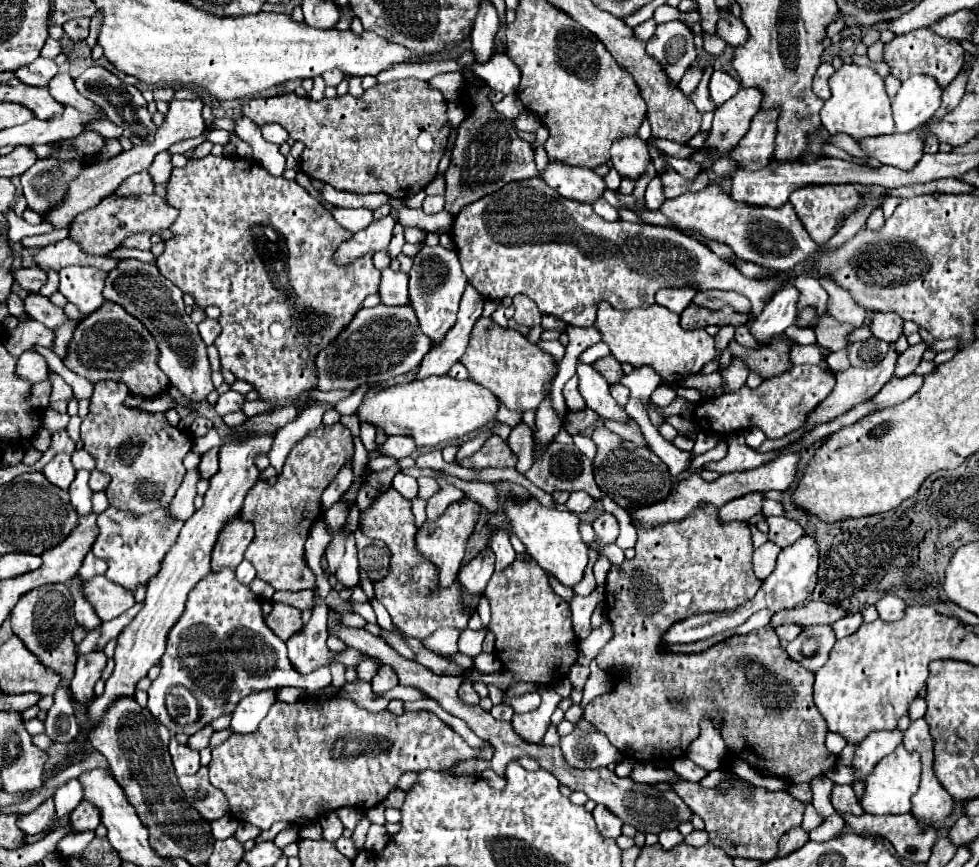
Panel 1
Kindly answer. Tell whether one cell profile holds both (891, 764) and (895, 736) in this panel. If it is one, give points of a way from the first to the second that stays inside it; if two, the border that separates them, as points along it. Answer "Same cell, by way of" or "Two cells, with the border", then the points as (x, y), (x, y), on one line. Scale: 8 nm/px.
Two cells, with the border (864, 783), (874, 772), (876, 765), (886, 755), (892, 753), (902, 742)

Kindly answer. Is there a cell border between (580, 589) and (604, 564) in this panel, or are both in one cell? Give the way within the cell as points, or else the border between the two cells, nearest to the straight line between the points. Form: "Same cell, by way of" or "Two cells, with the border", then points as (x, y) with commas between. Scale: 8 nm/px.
Two cells, with the border (598, 586), (595, 575), (593, 573), (593, 567), (594, 563), (596, 563), (596, 559), (598, 559), (598, 556), (600, 555)

